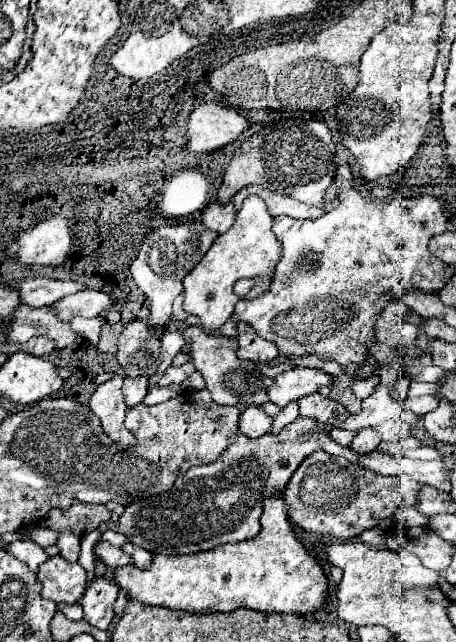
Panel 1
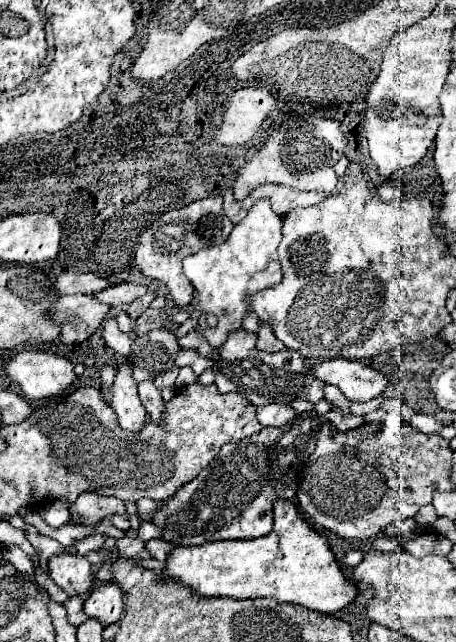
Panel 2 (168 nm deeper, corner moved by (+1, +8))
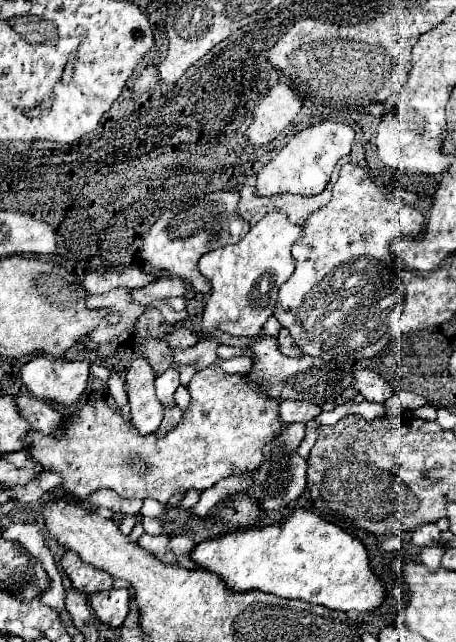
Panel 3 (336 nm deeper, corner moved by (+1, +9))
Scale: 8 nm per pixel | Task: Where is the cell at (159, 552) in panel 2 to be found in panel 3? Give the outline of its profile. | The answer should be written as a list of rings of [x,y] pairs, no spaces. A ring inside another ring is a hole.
[[[175,534],[175,536],[171,538],[171,542],[169,542],[169,548],[171,548],[173,554],[177,556],[179,566],[183,566],[183,568],[197,568],[197,564],[191,562],[191,550],[195,548],[195,540],[193,540],[193,538]]]

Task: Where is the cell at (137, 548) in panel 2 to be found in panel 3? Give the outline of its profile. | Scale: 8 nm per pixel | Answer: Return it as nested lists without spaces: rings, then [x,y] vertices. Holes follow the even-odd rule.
[[[143,534],[137,544],[141,548],[145,548],[145,550],[151,550],[165,564],[177,564],[175,554],[169,550],[169,540],[171,540],[171,536],[149,536],[149,534]]]

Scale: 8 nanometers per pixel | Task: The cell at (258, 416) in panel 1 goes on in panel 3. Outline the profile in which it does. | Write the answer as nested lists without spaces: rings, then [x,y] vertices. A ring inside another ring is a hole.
[[[285,400],[285,402],[281,402],[281,408],[279,408],[279,416],[287,424],[291,424],[291,422],[307,424],[309,420],[317,418],[319,414],[321,414],[321,408],[317,404],[305,402],[305,400]]]

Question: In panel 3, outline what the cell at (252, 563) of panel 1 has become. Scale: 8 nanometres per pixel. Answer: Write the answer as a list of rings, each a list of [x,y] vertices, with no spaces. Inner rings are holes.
[[[297,508],[293,510],[289,516],[285,516],[279,524],[273,524],[273,526],[265,526],[265,528],[247,528],[247,530],[237,530],[235,532],[235,542],[223,542],[227,536],[223,538],[213,538],[213,540],[205,540],[201,544],[195,546],[195,550],[191,552],[191,558],[201,566],[201,568],[207,568],[215,574],[219,574],[229,588],[237,590],[237,592],[247,592],[247,590],[263,590],[263,592],[269,592],[269,594],[275,594],[275,596],[281,596],[281,598],[299,598],[299,600],[305,600],[305,602],[311,602],[311,604],[321,604],[321,606],[327,606],[327,608],[333,608],[333,610],[341,610],[341,612],[351,612],[351,610],[357,610],[357,612],[371,612],[371,610],[377,610],[383,602],[385,602],[385,586],[383,582],[379,580],[379,576],[371,570],[371,562],[369,562],[369,554],[367,554],[367,548],[363,546],[363,542],[357,538],[357,536],[351,536],[347,530],[339,528],[337,524],[333,522],[327,522],[323,520],[321,516],[309,512],[309,510],[303,510],[303,508]]]

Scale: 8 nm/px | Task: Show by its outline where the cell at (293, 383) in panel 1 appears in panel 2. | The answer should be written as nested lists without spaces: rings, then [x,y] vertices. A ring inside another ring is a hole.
[[[331,359],[331,361],[309,365],[307,371],[319,381],[339,387],[343,395],[351,401],[375,399],[389,385],[387,377],[381,371],[367,367],[359,361]]]

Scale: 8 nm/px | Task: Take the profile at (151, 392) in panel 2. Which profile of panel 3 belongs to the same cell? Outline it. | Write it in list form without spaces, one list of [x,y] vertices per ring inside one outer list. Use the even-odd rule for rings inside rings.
[[[177,406],[165,408],[165,418],[163,418],[163,422],[161,422],[161,426],[159,426],[159,430],[155,434],[157,436],[165,436],[169,430],[173,430],[181,422],[181,418],[183,418],[183,410],[181,408],[177,408]]]

